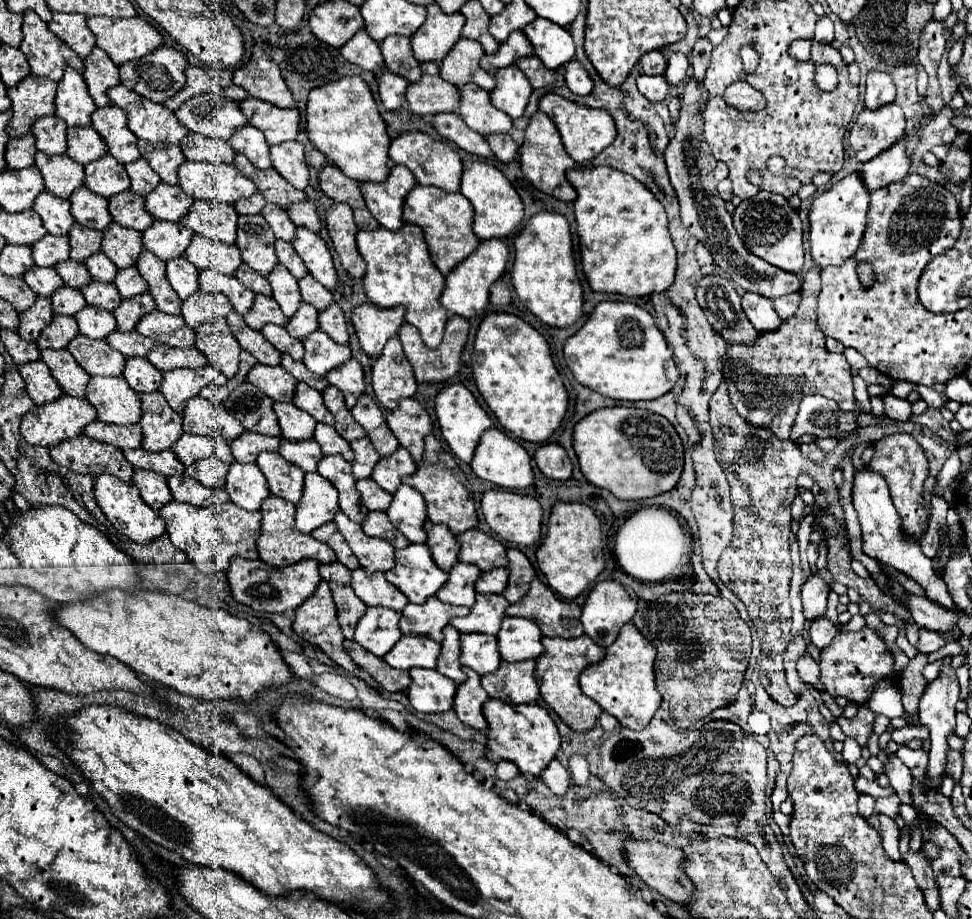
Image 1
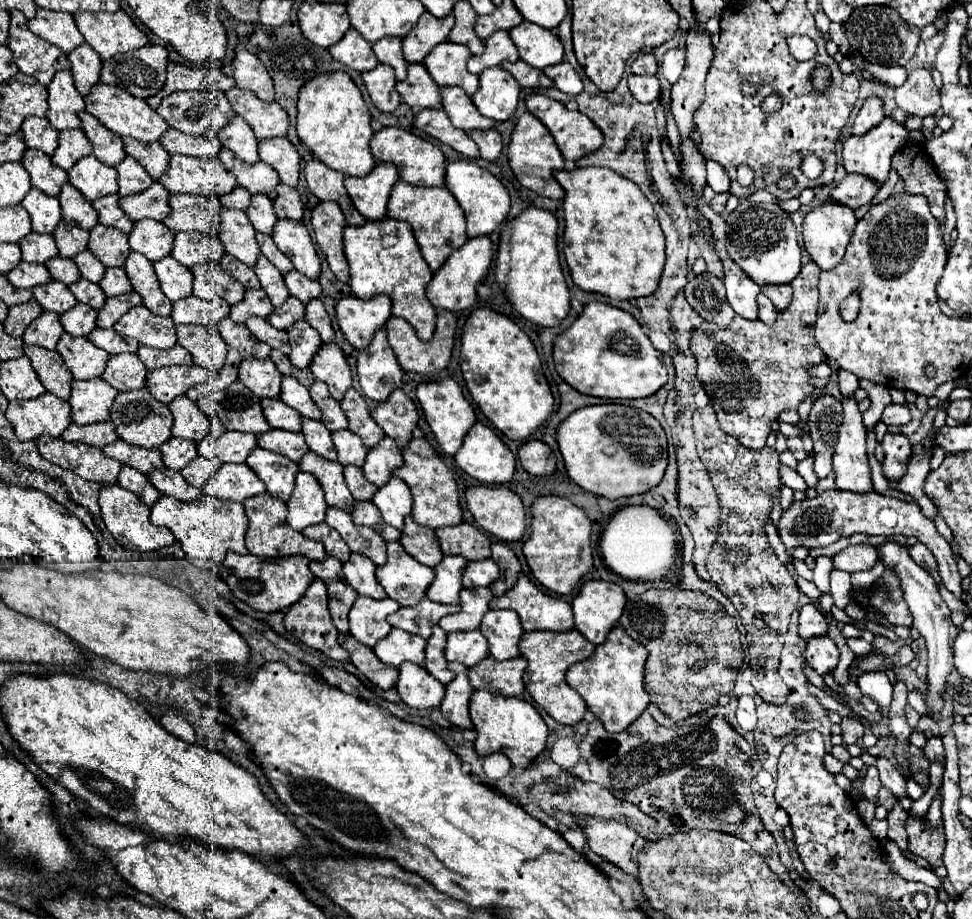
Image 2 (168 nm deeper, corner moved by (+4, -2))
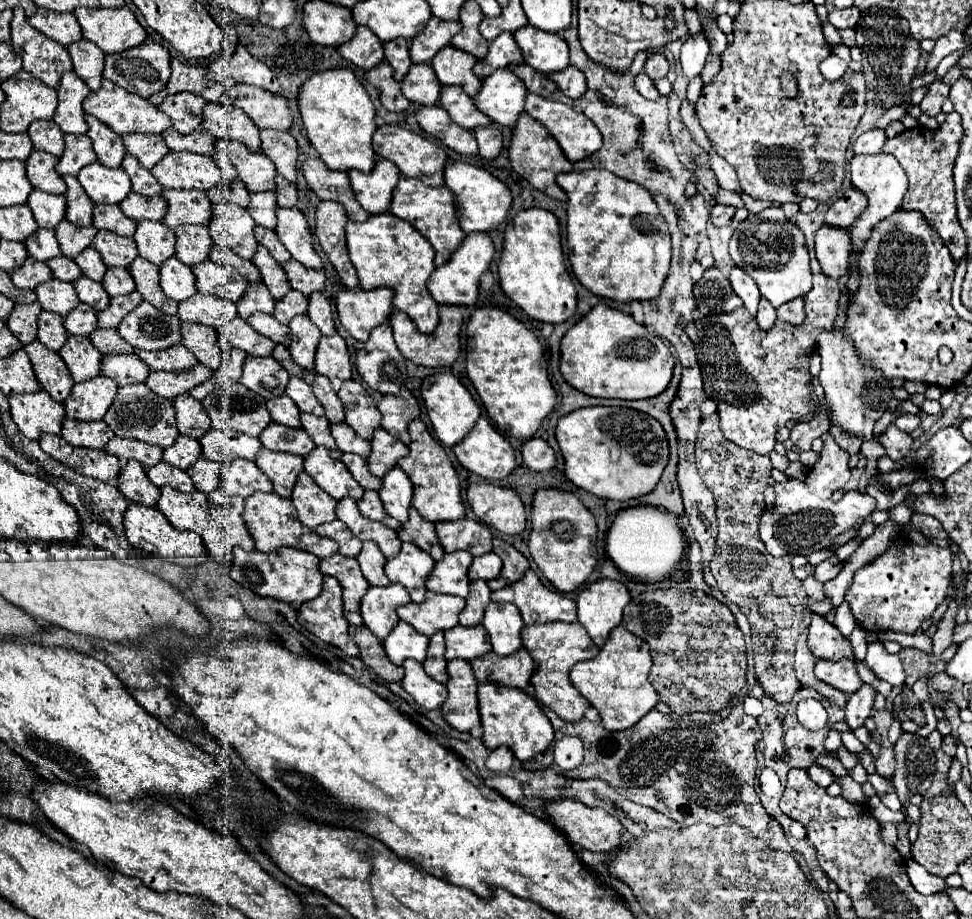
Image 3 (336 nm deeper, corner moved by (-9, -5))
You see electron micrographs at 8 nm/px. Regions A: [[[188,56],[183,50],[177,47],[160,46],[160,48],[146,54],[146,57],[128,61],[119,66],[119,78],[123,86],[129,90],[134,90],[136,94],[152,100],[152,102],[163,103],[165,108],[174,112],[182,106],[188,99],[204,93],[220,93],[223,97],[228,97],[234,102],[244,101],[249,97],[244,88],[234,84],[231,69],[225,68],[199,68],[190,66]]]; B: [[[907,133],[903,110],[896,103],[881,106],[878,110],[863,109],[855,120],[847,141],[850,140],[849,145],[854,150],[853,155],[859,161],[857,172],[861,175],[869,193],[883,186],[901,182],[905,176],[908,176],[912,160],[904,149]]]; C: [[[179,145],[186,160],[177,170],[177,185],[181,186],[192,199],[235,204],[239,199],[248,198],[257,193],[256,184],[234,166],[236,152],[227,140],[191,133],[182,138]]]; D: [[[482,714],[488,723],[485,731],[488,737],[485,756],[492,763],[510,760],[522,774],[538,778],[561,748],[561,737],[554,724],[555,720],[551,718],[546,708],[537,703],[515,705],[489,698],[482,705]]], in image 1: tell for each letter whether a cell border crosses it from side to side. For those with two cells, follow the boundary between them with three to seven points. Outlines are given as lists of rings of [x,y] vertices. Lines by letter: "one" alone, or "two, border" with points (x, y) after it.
A: two, border (188, 64), (183, 71), (185, 77), (183, 86), (163, 103)
B: two, border (904, 139), (898, 139), (876, 157), (859, 163)
C: two, border (186, 160), (209, 161), (232, 163)
D: one

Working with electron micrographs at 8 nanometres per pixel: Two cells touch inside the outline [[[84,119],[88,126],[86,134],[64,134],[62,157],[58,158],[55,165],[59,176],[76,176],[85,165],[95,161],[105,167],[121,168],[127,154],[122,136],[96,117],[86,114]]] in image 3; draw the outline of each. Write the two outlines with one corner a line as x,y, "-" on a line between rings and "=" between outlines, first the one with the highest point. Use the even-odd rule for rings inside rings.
86,114
84,119
88,126
86,135
92,142
98,162
105,167
121,168
122,160
127,154
122,143
122,136
96,117
=
64,134
65,146
55,170
59,176
76,176
79,171
97,160
92,142
86,134

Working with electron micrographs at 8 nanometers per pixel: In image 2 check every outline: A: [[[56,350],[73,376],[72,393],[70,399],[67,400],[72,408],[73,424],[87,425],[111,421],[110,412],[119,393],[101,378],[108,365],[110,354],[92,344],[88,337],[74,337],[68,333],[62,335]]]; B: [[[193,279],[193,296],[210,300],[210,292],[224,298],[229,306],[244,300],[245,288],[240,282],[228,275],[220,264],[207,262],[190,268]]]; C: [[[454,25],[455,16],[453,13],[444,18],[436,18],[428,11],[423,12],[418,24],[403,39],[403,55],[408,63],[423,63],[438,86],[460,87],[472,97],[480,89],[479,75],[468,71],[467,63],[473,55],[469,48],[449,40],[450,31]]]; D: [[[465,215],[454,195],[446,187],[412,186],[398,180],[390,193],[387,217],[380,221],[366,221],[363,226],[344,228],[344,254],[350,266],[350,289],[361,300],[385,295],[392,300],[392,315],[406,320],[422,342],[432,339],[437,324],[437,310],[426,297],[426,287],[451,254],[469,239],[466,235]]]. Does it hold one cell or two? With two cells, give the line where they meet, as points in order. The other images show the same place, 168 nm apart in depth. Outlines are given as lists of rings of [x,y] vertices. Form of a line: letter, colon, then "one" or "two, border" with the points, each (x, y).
A: two, border (100, 377), (86, 379), (73, 380)
B: one
C: two, border (448, 39), (436, 45), (423, 59), (423, 62)
D: two, border (387, 217), (403, 220), (410, 226), (421, 256), (433, 273)

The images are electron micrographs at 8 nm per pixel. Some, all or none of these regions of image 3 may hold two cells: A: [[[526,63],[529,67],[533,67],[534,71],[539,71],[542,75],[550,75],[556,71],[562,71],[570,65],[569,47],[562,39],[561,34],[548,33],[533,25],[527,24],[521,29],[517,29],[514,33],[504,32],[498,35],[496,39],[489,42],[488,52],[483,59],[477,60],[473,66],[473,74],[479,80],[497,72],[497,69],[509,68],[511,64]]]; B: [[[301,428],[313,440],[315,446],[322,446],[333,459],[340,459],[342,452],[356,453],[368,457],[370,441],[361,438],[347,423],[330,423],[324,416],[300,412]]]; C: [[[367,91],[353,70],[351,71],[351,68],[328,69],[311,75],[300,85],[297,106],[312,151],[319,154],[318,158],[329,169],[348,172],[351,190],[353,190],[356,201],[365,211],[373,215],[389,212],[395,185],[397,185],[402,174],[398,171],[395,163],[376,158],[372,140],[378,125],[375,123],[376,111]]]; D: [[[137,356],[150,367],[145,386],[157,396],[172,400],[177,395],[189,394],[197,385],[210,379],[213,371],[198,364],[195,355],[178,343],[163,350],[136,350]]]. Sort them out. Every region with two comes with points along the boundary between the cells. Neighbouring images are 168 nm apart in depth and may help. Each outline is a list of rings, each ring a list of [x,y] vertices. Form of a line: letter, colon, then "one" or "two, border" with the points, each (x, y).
A: two, border (512, 34), (512, 38), (520, 50), (524, 62)
B: two, border (330, 423), (328, 425), (330, 435), (336, 447), (342, 451)
C: two, border (377, 159), (368, 172), (356, 169), (351, 169), (348, 172)
D: two, border (197, 364), (183, 370), (150, 370)

